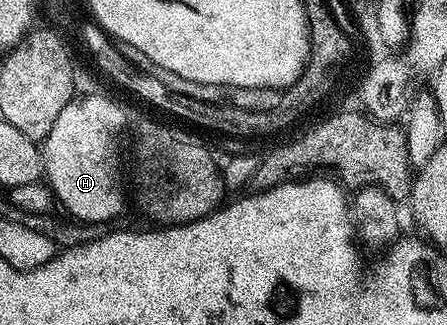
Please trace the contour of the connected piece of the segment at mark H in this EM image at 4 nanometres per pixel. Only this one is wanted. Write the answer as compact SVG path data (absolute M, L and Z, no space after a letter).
M99 94L80 95L59 112L54 127L42 141L44 177L56 201L61 202L72 219L107 224L120 214L123 192L119 178L119 140L126 122L124 110L115 101Z

